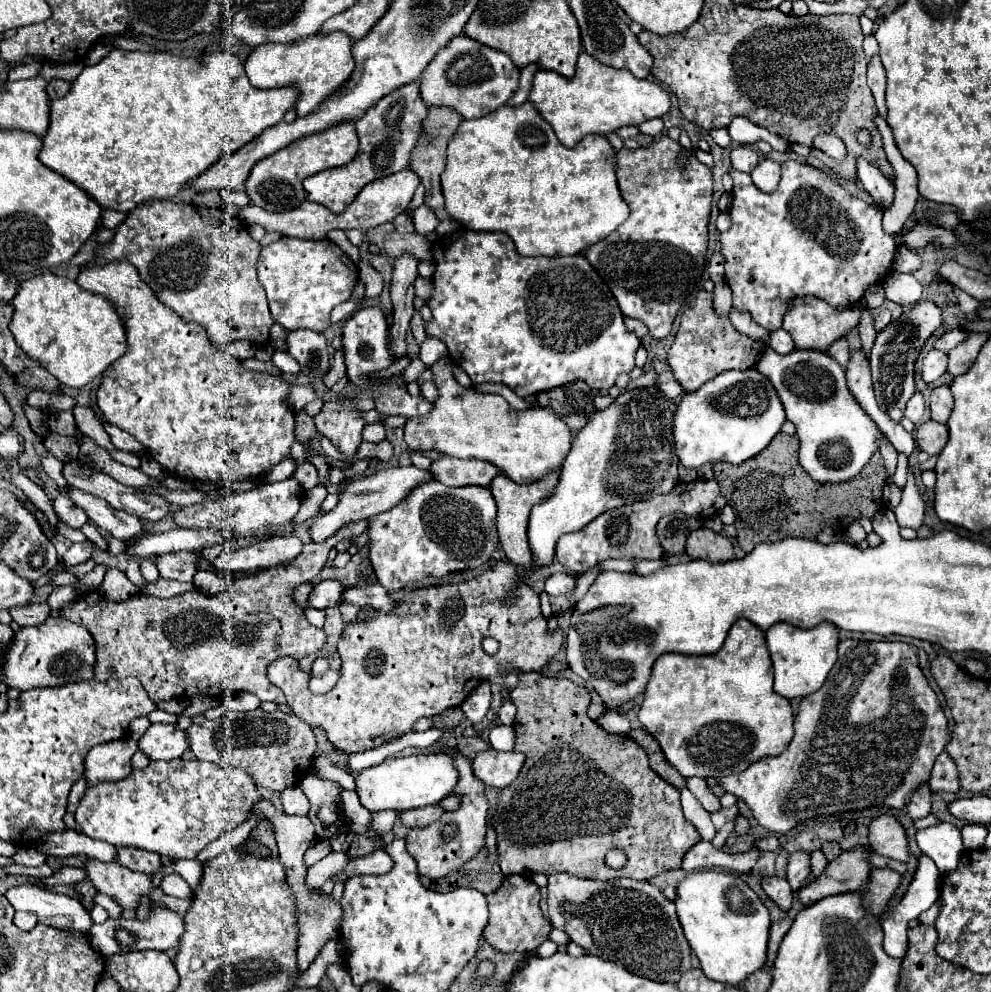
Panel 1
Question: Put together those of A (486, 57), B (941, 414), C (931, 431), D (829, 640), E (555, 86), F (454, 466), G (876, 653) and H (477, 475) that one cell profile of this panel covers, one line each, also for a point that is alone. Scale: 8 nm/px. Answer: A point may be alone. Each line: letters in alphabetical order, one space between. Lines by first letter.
A
B
C
D
E
F H
G

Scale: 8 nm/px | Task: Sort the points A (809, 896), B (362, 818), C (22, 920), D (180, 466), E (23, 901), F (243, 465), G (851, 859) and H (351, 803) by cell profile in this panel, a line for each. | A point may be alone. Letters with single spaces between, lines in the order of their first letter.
A G
B H
C
D F
E

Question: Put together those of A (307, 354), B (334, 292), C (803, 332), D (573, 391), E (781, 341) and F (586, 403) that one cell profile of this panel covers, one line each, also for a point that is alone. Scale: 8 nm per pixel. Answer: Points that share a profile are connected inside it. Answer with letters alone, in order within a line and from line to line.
A
B
C
D F
E

